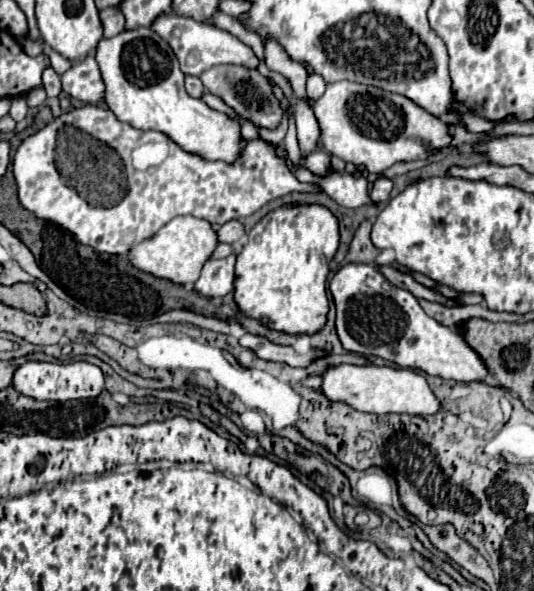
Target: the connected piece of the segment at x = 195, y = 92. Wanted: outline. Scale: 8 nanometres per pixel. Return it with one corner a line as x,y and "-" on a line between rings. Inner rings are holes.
186,76
186,92
192,98
202,98
204,96
204,86
196,76

